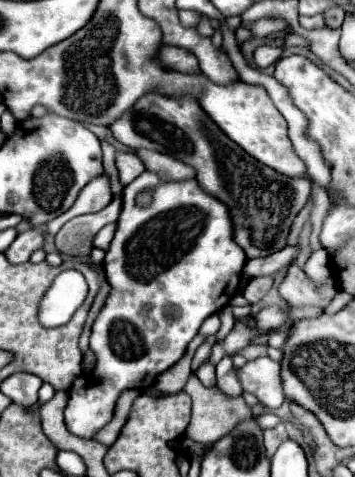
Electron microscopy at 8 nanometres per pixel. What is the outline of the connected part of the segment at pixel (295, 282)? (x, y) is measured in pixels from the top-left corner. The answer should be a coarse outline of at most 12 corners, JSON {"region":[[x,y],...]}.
{"region":[[295,263],[288,267],[280,295],[290,305],[324,309],[336,293],[333,276],[324,285],[308,281]]}

